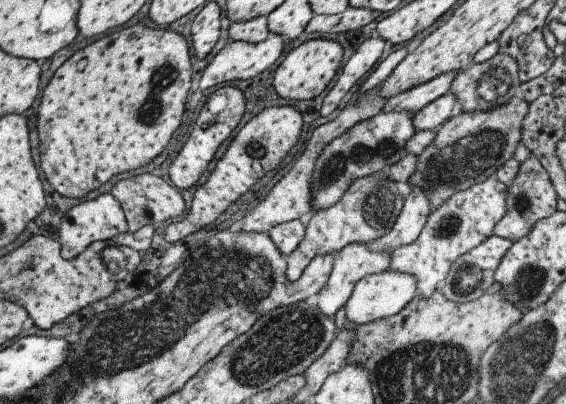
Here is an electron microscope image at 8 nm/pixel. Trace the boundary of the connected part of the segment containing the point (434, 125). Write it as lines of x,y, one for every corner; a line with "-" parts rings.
452,92
441,95
415,113
414,127
417,131
437,131
446,120
449,120
458,111
457,107
457,97

